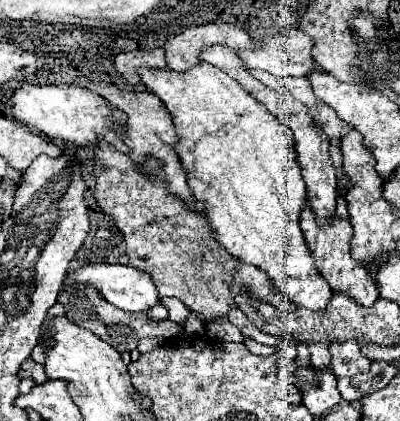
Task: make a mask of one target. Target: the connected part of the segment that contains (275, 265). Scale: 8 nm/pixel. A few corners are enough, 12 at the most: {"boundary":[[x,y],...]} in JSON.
{"boundary":[[208,62],[138,70],[218,242],[326,310],[294,142]]}

